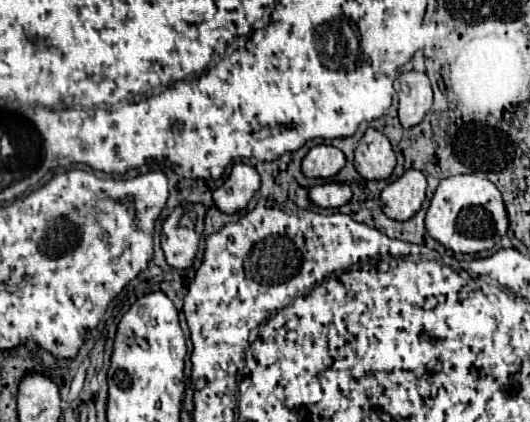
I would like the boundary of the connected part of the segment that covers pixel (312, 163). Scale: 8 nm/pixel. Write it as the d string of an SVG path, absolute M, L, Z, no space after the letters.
M316 145L302 161L302 173L306 177L332 177L346 165L344 153L334 145Z

